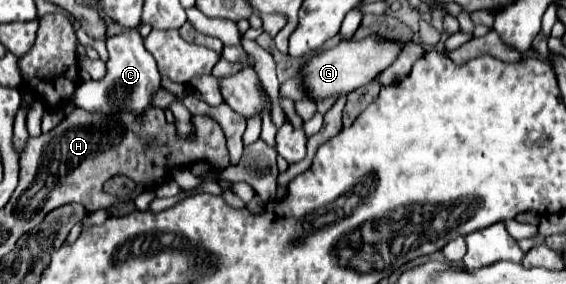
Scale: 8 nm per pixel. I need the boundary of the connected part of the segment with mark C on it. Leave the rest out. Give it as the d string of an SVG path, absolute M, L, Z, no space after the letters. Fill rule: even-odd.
M138 30L125 31L119 35L108 37L106 48L110 59L106 63L106 77L102 81L81 83L72 93L70 101L86 111L102 111L102 113L118 113L124 109L132 109L142 113L150 107L152 95L160 89L160 71L156 61L146 53L144 42Z

